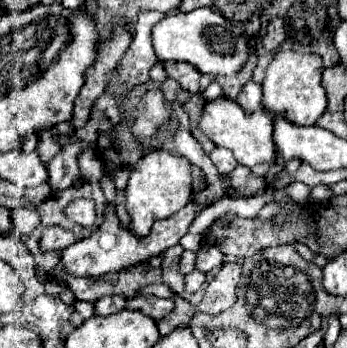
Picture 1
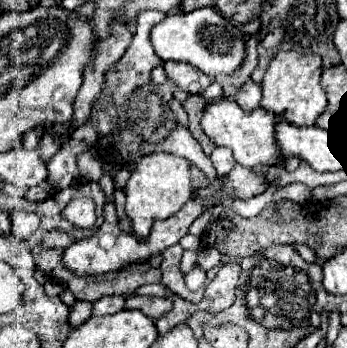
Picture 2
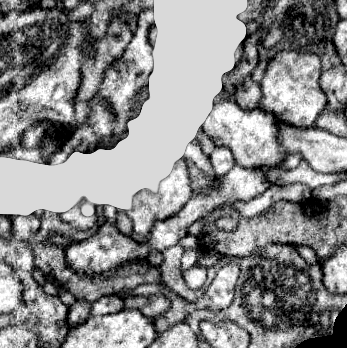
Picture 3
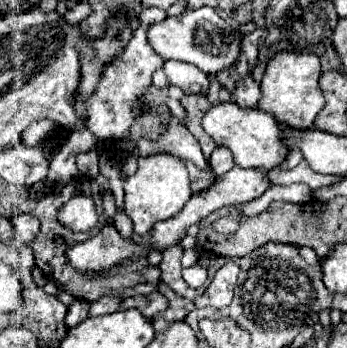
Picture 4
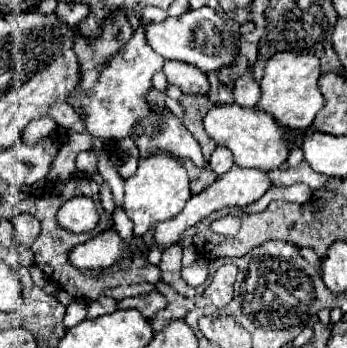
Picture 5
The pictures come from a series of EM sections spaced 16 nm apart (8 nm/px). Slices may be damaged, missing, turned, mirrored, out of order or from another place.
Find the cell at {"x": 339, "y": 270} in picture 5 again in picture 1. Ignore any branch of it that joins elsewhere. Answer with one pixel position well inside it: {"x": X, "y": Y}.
{"x": 342, "y": 274}

